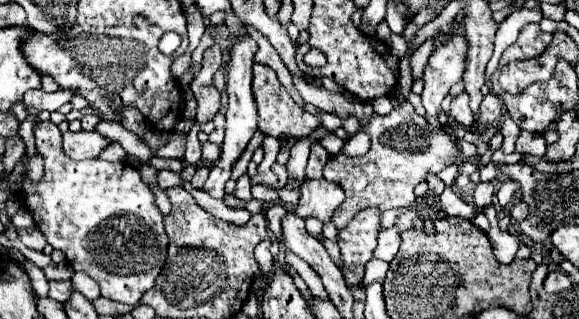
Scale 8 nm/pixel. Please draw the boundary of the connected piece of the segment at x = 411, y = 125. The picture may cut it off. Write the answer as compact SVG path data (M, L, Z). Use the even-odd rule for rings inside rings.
M409 102L387 116L373 116L365 128L361 128L359 120L351 116L343 120L343 128L349 134L371 134L371 152L367 152L365 156L330 156L323 168L323 178L337 182L347 196L333 214L337 230L345 228L351 218L355 218L355 214L365 206L373 206L383 212L389 208L411 206L415 202L413 188L419 182L425 182L427 174L439 174L443 168L461 162L457 138L449 132L449 128L441 126L439 130L431 130L427 126L427 120L419 116Z

